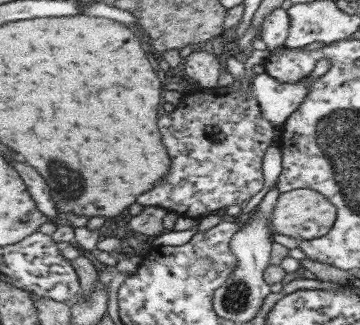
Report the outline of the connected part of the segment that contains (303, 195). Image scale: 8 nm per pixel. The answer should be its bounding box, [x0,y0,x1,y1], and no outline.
[270,189,336,240]

